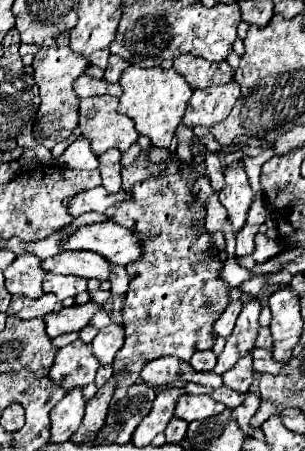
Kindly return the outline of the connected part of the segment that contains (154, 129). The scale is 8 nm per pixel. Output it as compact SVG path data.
M130 66L124 70L120 86L122 86L122 96L118 112L132 118L138 134L148 136L156 148L168 148L174 138L176 126L182 122L186 104L192 96L192 88L184 82L180 74L176 74L174 68L162 70L160 66L158 68Z

